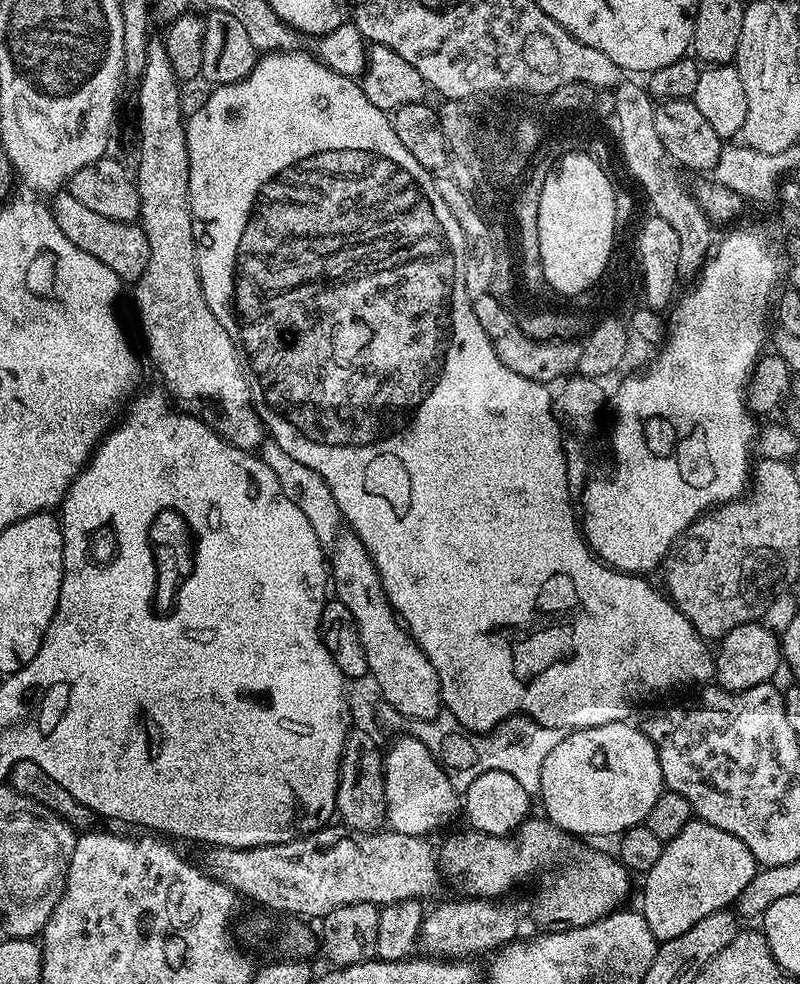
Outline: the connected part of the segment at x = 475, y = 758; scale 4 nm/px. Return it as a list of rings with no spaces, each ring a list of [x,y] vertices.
[[[446,710],[441,711],[433,720],[414,720],[410,724],[411,735],[421,740],[447,769],[450,782],[459,793],[463,794],[470,782],[478,778],[478,774],[490,770],[514,774],[514,778],[522,782],[522,790],[529,794],[539,793],[542,762],[546,762],[550,750],[554,750],[554,746],[562,742],[565,733],[559,728],[542,726],[528,716],[511,716],[506,722],[507,728],[508,740],[496,736],[500,734],[473,734]]]

